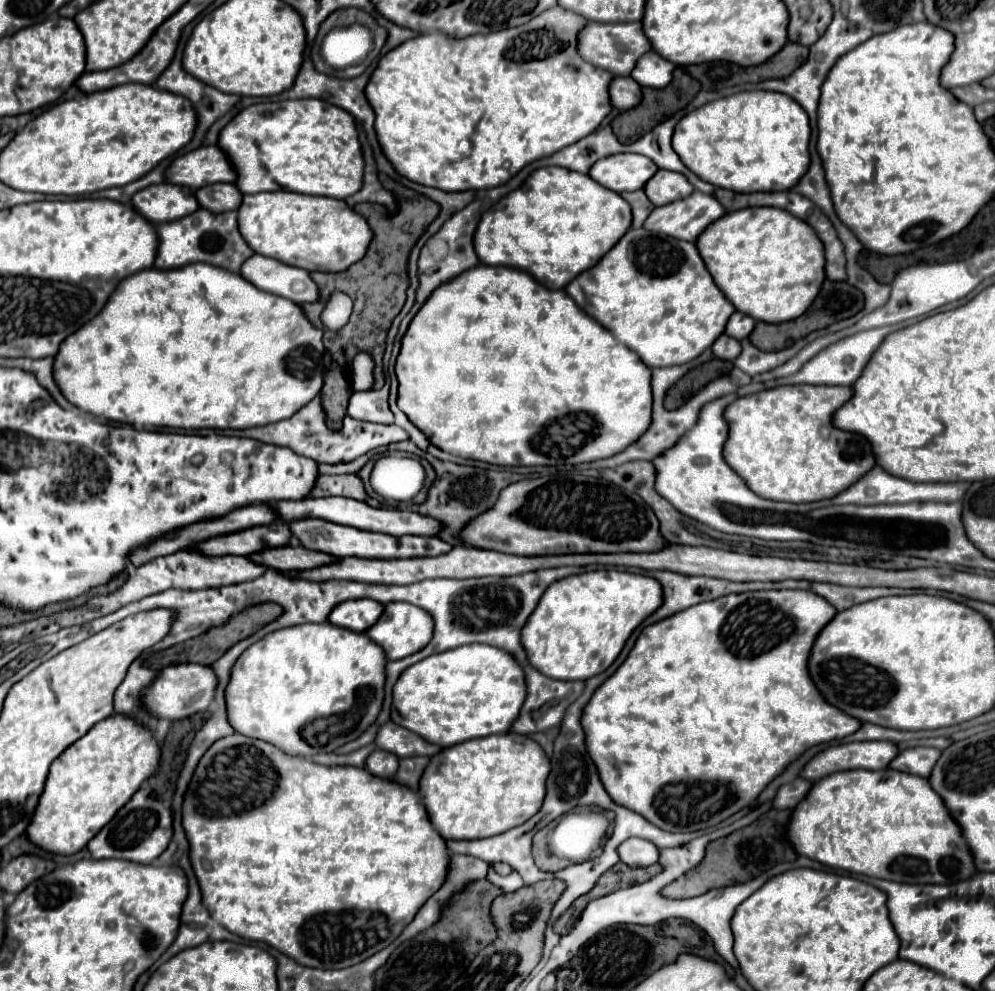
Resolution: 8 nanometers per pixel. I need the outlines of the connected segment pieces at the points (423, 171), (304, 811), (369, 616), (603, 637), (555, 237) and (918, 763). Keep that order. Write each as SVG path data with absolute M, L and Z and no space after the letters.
M555 6L511 30L467 38L431 32L387 52L365 94L375 110L377 140L389 162L405 178L447 192L495 188L511 180L523 166L595 132L613 110L609 100L613 76L579 56L577 38L583 26L587 26L587 18Z
M233 734L215 742L201 758L183 802L183 828L191 842L191 864L203 890L203 906L211 918L229 932L255 942L265 942L303 966L311 968L349 968L387 948L403 928L413 920L417 910L445 884L449 874L449 850L445 840L429 822L421 794L389 778L379 778L357 766L321 766L303 756L289 756L269 742Z
M367 598L347 600L347 602L341 602L329 614L329 622L335 626L341 626L341 628L355 630L355 632L365 632L379 620L383 610L385 610L385 606L375 600L367 600Z
M595 570L553 582L523 628L531 664L549 678L587 680L605 672L621 654L633 630L663 604L663 590L651 576Z
M547 166L535 170L521 188L505 196L491 214L483 216L483 222L475 232L475 250L483 264L521 268L529 272L541 286L549 290L561 290L577 274L595 266L603 258L603 254L607 254L623 238L623 234L631 226L631 220L631 206L621 194L595 184L587 174Z
M907 748L889 764L889 768L927 778L939 756L941 756L939 748Z

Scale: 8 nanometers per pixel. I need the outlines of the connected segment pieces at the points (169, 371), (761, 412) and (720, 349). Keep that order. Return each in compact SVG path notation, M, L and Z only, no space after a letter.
M187 264L183 268L175 270L141 270L139 274L133 274L131 278L125 278L115 294L111 294L107 306L93 318L87 326L81 326L63 346L59 348L55 356L55 380L59 382L59 388L63 390L63 396L75 404L77 408L91 412L95 416L103 416L115 422L125 422L131 426L169 426L169 428L183 428L183 430L199 430L199 428L253 428L263 424L273 424L279 420L291 418L299 408L303 408L307 402L311 402L323 386L323 332L317 330L307 316L303 314L303 308L287 298L273 296L269 292L263 292L255 288L251 282L243 280L239 274L233 274L229 270L211 266L211 264Z
M779 386L735 400L725 410L725 418L729 422L729 438L723 456L727 458L727 464L755 490L755 494L767 500L801 504L841 494L877 464L873 446L865 436L845 432L835 426L831 428L835 410L851 400L851 396L851 386Z
M721 334L721 336L715 340L715 344L711 346L711 350L713 350L713 354L715 354L717 358L723 358L723 360L733 362L733 360L741 354L741 344L739 344L735 338L731 338L731 336L727 336L727 334Z

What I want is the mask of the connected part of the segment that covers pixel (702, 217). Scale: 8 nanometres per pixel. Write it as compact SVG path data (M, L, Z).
M695 190L689 198L655 208L643 226L671 238L697 242L701 232L721 216L725 216L725 208L713 196Z

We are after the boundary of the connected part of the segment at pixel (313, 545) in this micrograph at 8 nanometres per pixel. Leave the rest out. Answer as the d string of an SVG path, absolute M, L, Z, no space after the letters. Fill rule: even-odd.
M301 518L291 522L291 530L295 534L295 540L309 548L319 550L327 554L335 554L339 558L345 556L357 556L357 558L419 558L419 556L441 556L447 554L453 546L443 542L441 538L429 538L429 536L391 536L391 534L379 534L379 532L367 532L351 526L339 526L335 522L327 522L321 518Z

